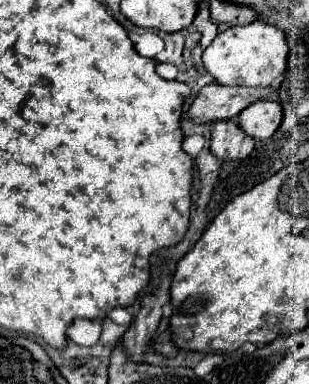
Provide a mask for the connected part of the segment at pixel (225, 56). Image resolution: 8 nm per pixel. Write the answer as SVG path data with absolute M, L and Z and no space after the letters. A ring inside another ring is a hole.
M257 20L245 26L231 26L225 32L219 32L203 52L205 70L219 84L227 86L271 86L271 82L287 70L287 60L289 42L285 42L285 32Z

